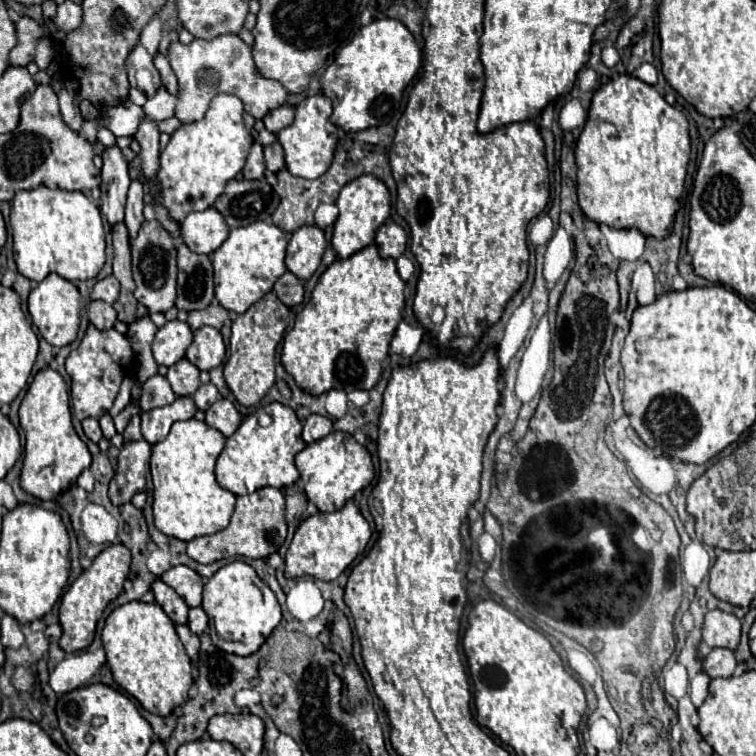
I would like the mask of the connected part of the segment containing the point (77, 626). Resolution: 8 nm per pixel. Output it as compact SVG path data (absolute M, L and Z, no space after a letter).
M117 543L107 549L103 549L91 563L89 569L85 569L67 589L67 593L61 599L59 605L59 623L63 627L63 637L59 641L61 649L65 653L77 653L91 645L97 621L101 619L105 607L123 591L123 583L129 575L129 563L131 553L125 545Z

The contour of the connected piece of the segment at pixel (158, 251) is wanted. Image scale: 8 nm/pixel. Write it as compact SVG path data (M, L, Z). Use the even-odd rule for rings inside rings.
M145 221L139 229L139 235L131 241L131 255L133 255L133 279L137 283L135 299L147 307L149 313L165 313L175 305L175 279L177 279L177 265L175 265L175 243L171 235L161 227L159 221Z

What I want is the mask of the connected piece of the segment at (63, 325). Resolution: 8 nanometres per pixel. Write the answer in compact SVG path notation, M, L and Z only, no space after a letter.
M57 273L47 275L31 293L29 293L29 315L33 325L39 329L43 339L55 347L65 347L75 341L77 331L79 331L79 321L81 321L81 307L83 299L77 291L77 287L59 277Z

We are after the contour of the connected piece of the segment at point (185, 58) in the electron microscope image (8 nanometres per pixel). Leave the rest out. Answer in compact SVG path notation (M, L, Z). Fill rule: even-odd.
M219 35L211 41L193 39L189 45L181 45L177 41L177 43L171 43L167 59L179 79L175 117L181 123L193 123L203 119L209 107L209 101L217 93L237 95L243 101L245 111L255 119L263 119L269 111L285 105L287 101L287 91L279 81L265 79L259 75L251 55L251 47L245 45L239 39L239 35Z

